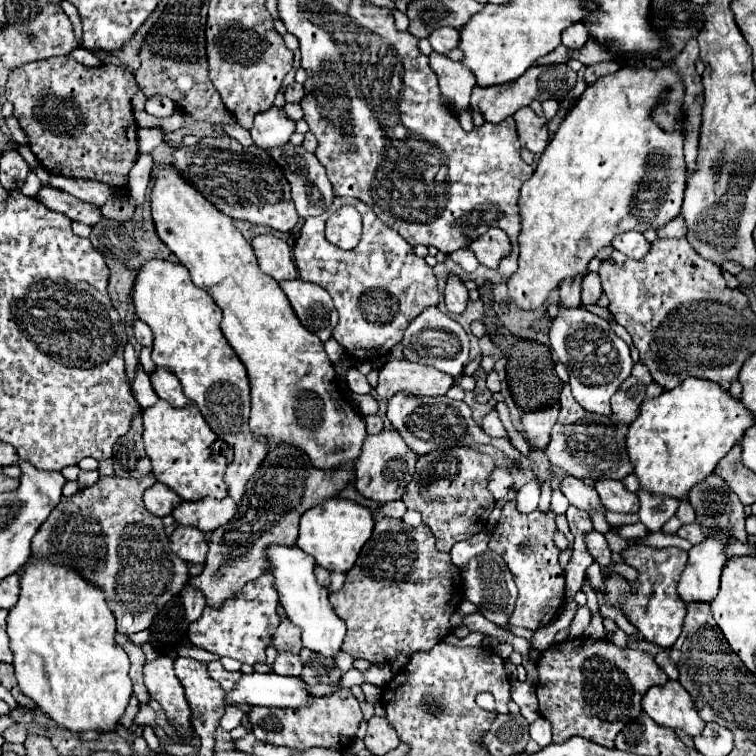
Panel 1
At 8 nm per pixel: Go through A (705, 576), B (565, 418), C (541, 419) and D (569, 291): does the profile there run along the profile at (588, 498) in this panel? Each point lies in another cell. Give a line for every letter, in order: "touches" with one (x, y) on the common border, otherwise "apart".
A: apart
B: touches (576, 476)
C: apart
D: apart

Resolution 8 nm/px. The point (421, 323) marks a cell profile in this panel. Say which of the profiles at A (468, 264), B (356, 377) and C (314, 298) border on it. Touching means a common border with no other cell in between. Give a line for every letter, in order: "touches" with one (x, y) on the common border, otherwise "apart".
A: apart
B: apart
C: apart

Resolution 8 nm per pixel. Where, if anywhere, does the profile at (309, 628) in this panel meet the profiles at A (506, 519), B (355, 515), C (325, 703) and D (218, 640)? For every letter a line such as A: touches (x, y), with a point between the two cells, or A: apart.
A: apart
B: touches (306, 553)
C: apart
D: touches (274, 584)

